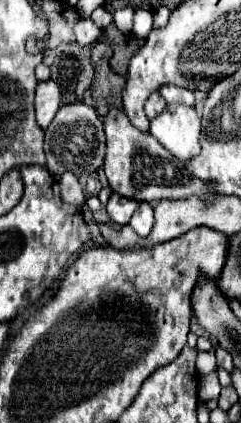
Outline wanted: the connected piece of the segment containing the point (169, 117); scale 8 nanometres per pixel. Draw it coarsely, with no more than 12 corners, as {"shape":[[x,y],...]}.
{"shape":[[167,105],[151,135],[177,159],[201,151],[193,107]]}

